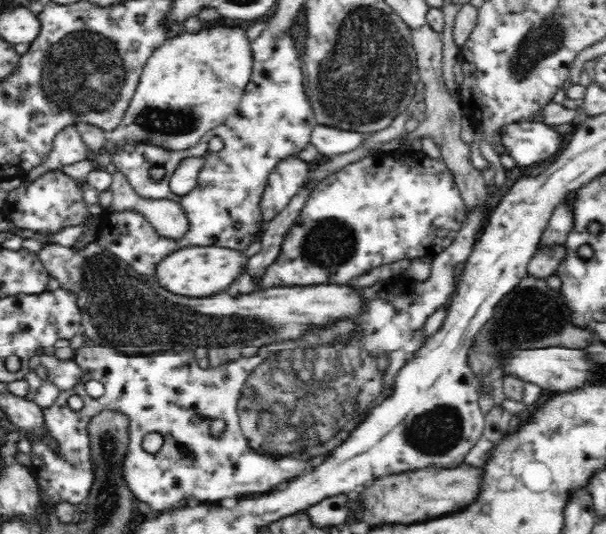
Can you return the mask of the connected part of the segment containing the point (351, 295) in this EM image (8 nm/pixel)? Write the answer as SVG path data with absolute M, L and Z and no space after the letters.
M94 239L85 245L65 247L60 244L44 244L38 254L43 266L60 286L73 293L81 315L81 331L101 346L114 349L117 354L149 355L167 350L193 351L197 347L261 347L263 344L294 339L299 332L313 324L325 324L339 317L349 317L359 311L356 291L345 285L319 283L317 285L275 285L254 292L231 294L229 291L215 291L202 296L184 296L171 293L159 286L150 275L140 273L131 263L125 262L106 245Z

